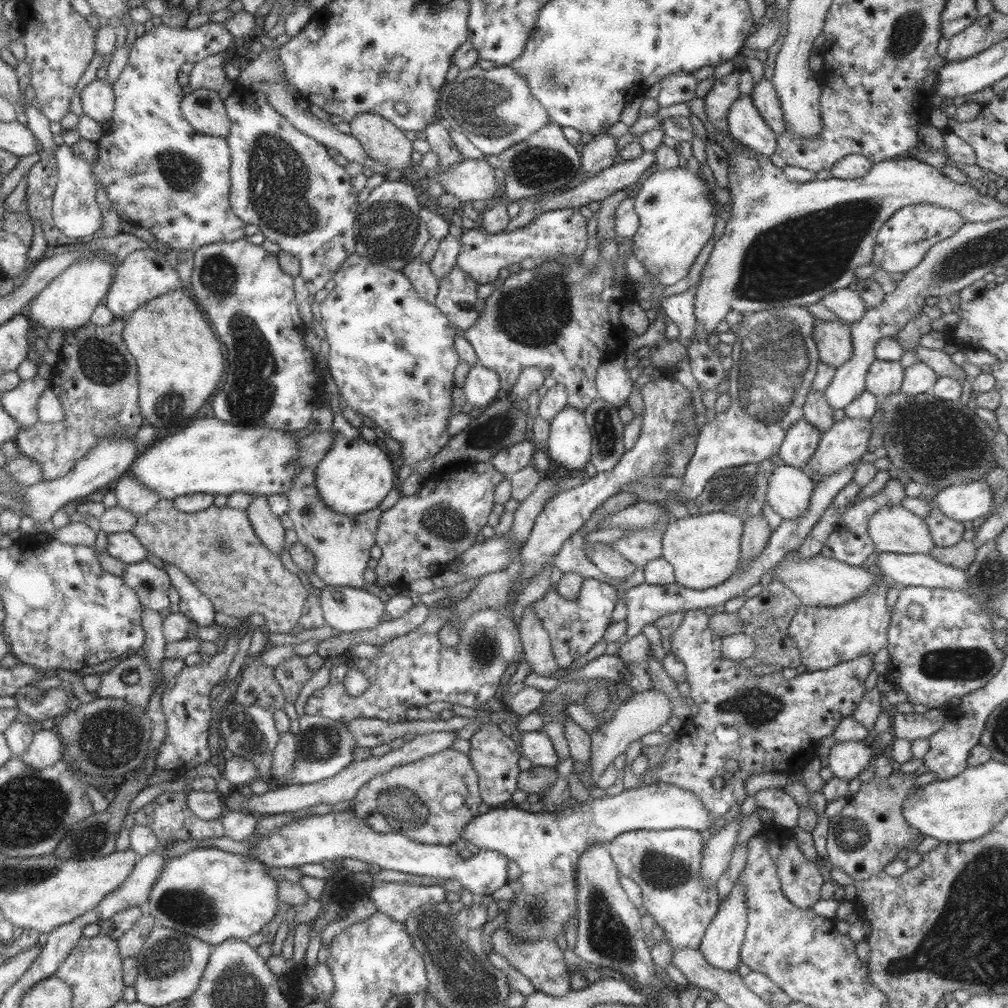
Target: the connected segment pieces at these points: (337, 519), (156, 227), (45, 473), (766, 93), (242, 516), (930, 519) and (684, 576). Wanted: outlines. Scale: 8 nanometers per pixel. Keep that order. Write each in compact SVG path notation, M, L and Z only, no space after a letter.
M309 467L301 468L296 479L289 484L285 496L288 502L286 514L291 519L299 544L315 554L313 572L326 585L361 589L366 584L363 571L370 559L369 550L375 546L377 520L382 511L375 507L353 516L335 513L319 497L314 470Z
M161 23L157 27L149 26L139 37L135 37L135 41L129 49L127 64L125 68L121 70L115 83L111 85L113 94L114 94L114 109L113 114L111 115L111 122L113 124L106 129L102 134L101 139L98 144L98 156L95 160L95 164L87 164L84 160L81 160L79 156L73 154L70 146L65 144L55 147L53 150L53 156L55 156L55 162L57 167L57 180L56 185L52 194L52 219L55 225L55 228L58 228L67 238L73 241L81 241L89 239L95 233L97 229L100 229L104 226L105 218L103 213L103 207L95 201L95 181L97 180L105 189L106 195L108 198L107 204L110 204L117 216L125 216L131 221L143 225L143 228L149 229L151 234L158 242L166 245L169 249L173 250L195 250L199 247L205 246L209 243L219 242L219 241L234 241L244 237L244 222L238 217L235 216L235 213L231 210L230 204L228 201L228 194L230 189L230 152L229 147L227 146L227 141L221 137L217 136L207 136L202 133L194 132L194 129L190 124L183 118L181 110L179 110L179 101L183 98L185 92L181 90L181 86L177 83L177 72L179 72L179 66L185 64L185 62L194 63L199 60L203 60L206 56L215 54L217 52L222 52L231 44L231 40L235 38L221 23L204 23L197 28L186 29L183 27L167 27Z
M115 317L108 326L90 323L65 334L60 357L49 378L64 418L57 423L35 422L21 429L14 440L21 455L40 465L40 481L66 476L99 439L115 433L134 437L141 425L136 363L123 343L123 328L124 318Z
M762 77L759 82L755 82L749 96L752 98L753 106L759 111L761 118L765 120L764 124L776 136L782 134L786 130L783 112L771 80Z
M161 498L151 510L137 515L137 521L131 527L130 533L153 556L183 572L191 584L211 601L214 613L245 620L253 614L263 615L261 628L269 633L293 632L295 624L299 622L304 602L308 597L303 577L287 571L281 565L279 557L273 555L261 543L244 510L211 505L199 512L186 513L177 510L172 501Z
M933 507L929 510L929 515L924 519L929 536L933 544L938 547L948 547L957 544L962 538L961 534L965 530L963 521L953 520L939 511L939 507Z
M721 511L668 522L661 538L661 557L673 567L674 582L692 589L711 588L725 582L737 570L743 522L741 517Z

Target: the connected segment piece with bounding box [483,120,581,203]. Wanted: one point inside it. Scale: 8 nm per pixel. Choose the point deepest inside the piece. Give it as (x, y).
(545, 163)

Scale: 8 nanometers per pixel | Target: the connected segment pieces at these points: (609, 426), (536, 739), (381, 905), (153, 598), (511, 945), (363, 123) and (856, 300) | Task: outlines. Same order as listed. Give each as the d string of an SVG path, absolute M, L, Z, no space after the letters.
M597 398L582 412L591 435L590 464L596 472L612 470L626 451L618 409Z
M531 731L520 733L518 750L520 756L529 760L532 766L555 767L557 755L551 739L545 732Z
M375 882L366 895L377 911L384 912L391 920L403 923L403 920L423 904L437 904L445 900L446 891L441 886L412 886L408 883Z
M147 560L126 564L123 582L131 588L143 611L159 611L172 608L167 595L171 591L167 573Z
M498 925L490 938L491 945L493 945L492 950L505 958L511 967L523 974L536 990L556 997L565 996L569 992L570 970L565 965L562 948L555 942L541 940L531 943L516 942L503 925Z
M363 112L348 122L353 136L369 158L395 173L406 171L411 162L411 141L389 120L379 114Z
M852 286L833 290L823 296L820 302L835 316L850 323L861 320L867 308L864 300Z

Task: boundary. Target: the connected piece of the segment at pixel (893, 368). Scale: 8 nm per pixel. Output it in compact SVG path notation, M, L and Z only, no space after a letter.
M874 360L864 379L864 391L877 398L896 394L901 389L904 369L898 361Z

